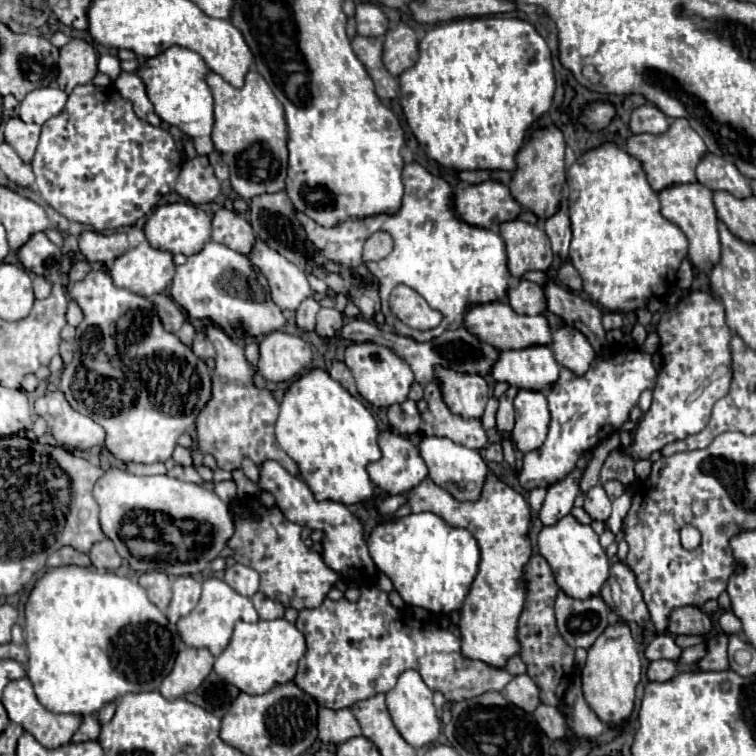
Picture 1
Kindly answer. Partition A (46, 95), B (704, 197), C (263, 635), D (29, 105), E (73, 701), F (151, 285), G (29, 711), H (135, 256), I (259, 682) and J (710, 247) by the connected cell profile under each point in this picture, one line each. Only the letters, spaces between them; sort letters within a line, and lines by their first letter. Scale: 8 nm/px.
A D
B J
C I
E
F H
G

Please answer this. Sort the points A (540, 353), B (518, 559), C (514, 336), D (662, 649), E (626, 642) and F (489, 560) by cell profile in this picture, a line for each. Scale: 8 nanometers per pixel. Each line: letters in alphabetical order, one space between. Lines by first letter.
A
B F
C
D
E

